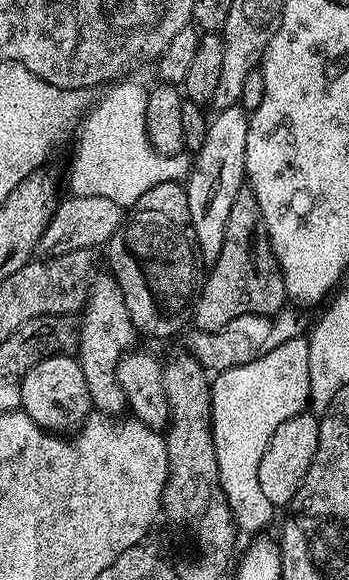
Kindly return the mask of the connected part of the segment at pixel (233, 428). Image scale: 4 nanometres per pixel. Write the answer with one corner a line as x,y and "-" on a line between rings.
303,336
289,337
274,351
242,367
216,373
211,382
220,488
232,507
232,519
241,534
259,534
272,521
274,507
258,484
258,463
262,463
262,451
266,451
266,443
270,443
270,435
278,431
278,426
309,408
309,356
308,342

